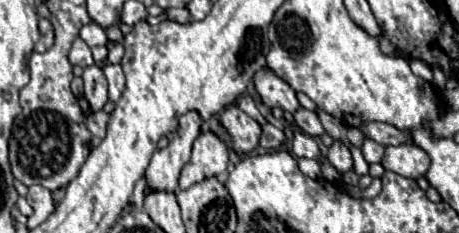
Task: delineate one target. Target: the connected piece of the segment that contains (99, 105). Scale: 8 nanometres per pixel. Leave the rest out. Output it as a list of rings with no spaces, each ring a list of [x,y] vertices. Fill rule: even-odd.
[[[89,66],[83,70],[85,98],[89,102],[89,112],[99,112],[107,104],[107,78],[99,66]]]

